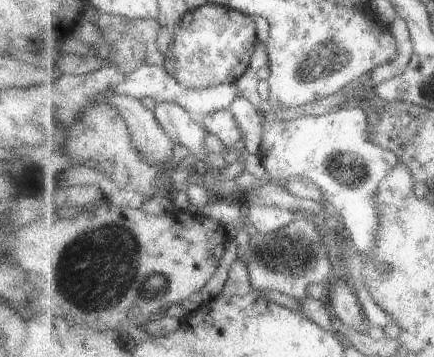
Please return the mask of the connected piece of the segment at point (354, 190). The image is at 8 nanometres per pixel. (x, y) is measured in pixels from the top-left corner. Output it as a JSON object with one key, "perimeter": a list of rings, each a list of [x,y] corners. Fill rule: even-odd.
{"perimeter":[[[352,103],[321,116],[303,116],[293,121],[279,119],[264,122],[264,134],[261,146],[261,162],[270,173],[272,179],[285,182],[291,177],[307,177],[319,185],[327,197],[326,204],[331,213],[335,213],[343,226],[350,232],[350,241],[361,255],[373,255],[379,241],[379,187],[387,175],[399,165],[400,157],[391,149],[385,149],[371,141],[370,113],[365,111],[365,105]]]}

